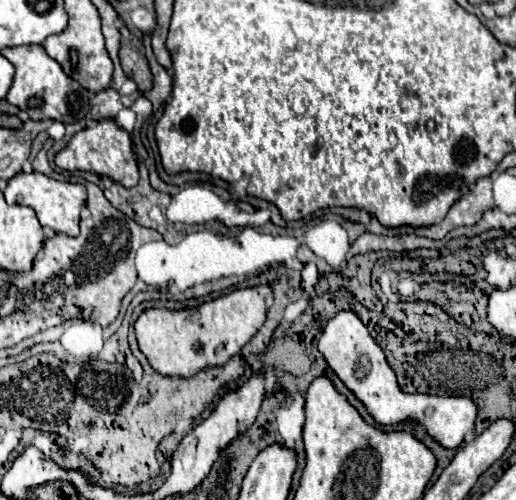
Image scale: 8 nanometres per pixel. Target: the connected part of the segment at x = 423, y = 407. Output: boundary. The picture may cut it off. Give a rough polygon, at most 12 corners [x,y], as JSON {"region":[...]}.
{"region":[[354,310],[328,320],[318,348],[388,426],[416,420],[446,448],[474,430],[466,396],[402,392]]}

